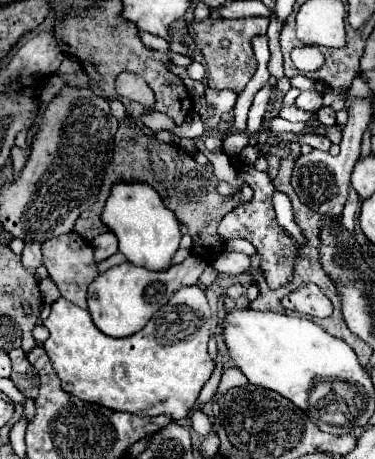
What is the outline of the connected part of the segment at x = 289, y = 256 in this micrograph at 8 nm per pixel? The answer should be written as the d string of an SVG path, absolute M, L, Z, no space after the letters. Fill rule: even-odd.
M249 165L249 167L243 167L243 179L245 179L245 183L249 183L255 189L253 199L223 217L223 221L219 223L219 237L223 237L223 239L241 237L241 239L251 241L255 245L257 253L261 255L261 269L263 269L269 289L279 289L293 279L297 241L293 241L293 237L283 227L279 227L279 223L275 219L275 209L273 209L273 201L271 201L275 187L273 187L271 179L267 177L267 173L257 171L255 167Z

